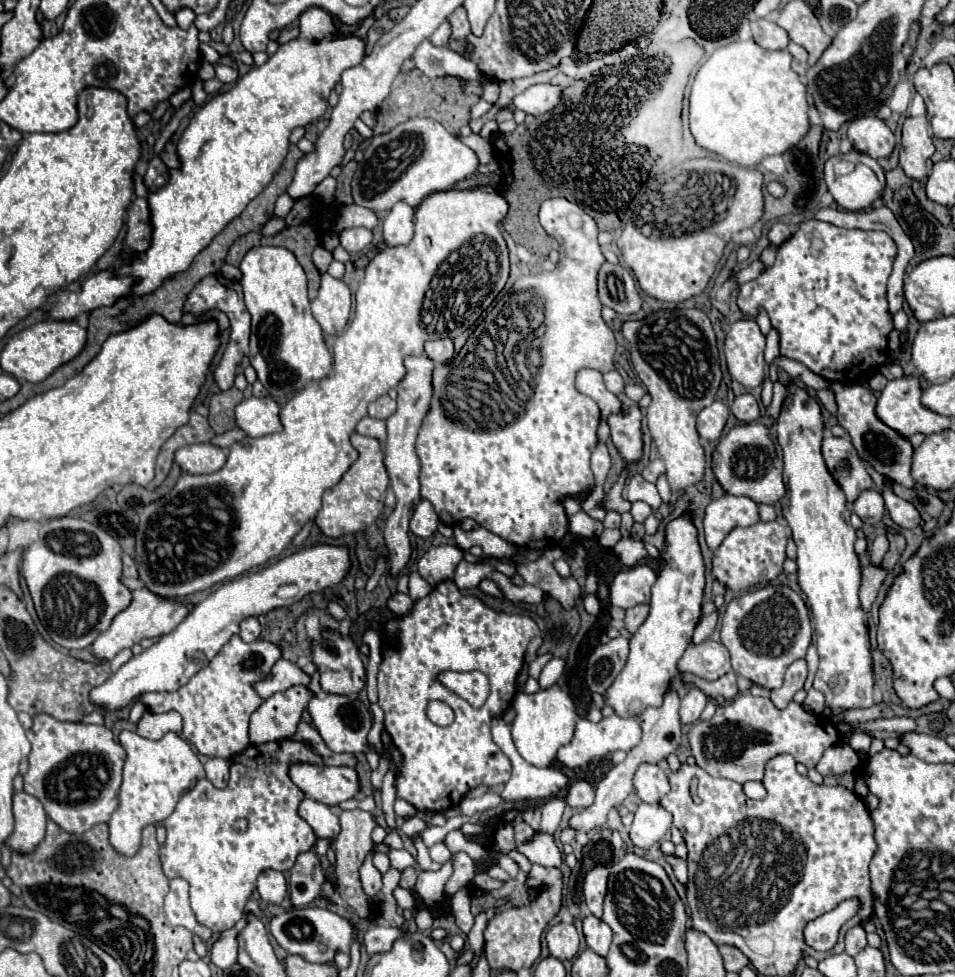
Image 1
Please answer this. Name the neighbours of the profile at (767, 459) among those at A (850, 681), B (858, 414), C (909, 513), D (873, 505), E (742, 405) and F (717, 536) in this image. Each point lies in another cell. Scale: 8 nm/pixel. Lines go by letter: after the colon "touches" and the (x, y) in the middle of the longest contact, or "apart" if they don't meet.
A: touches (784, 484)
B: apart
C: apart
D: apart
E: touches (748, 422)
F: touches (744, 495)

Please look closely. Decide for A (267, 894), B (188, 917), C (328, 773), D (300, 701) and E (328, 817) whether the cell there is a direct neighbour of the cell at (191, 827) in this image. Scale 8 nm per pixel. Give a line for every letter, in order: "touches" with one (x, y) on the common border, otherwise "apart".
A: touches (264, 871)
B: touches (191, 905)
C: touches (293, 781)
D: touches (268, 741)
E: touches (304, 819)

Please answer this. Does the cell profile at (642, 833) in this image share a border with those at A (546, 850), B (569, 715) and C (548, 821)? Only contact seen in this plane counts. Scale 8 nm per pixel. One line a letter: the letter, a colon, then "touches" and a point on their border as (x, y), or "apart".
A: apart
B: apart
C: apart

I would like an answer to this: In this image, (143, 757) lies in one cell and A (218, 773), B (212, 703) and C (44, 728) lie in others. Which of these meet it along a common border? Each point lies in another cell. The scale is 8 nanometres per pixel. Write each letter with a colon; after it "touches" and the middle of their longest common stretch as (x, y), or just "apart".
A: touches (204, 771)
B: touches (190, 743)
C: touches (121, 776)

